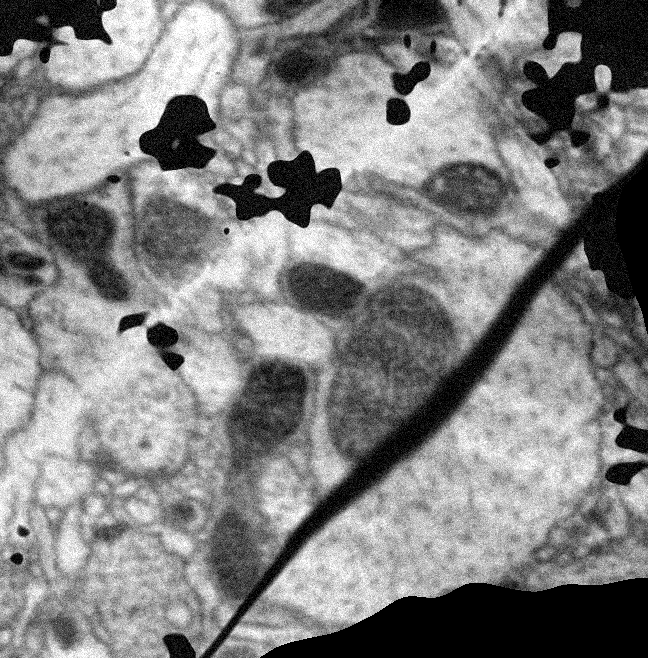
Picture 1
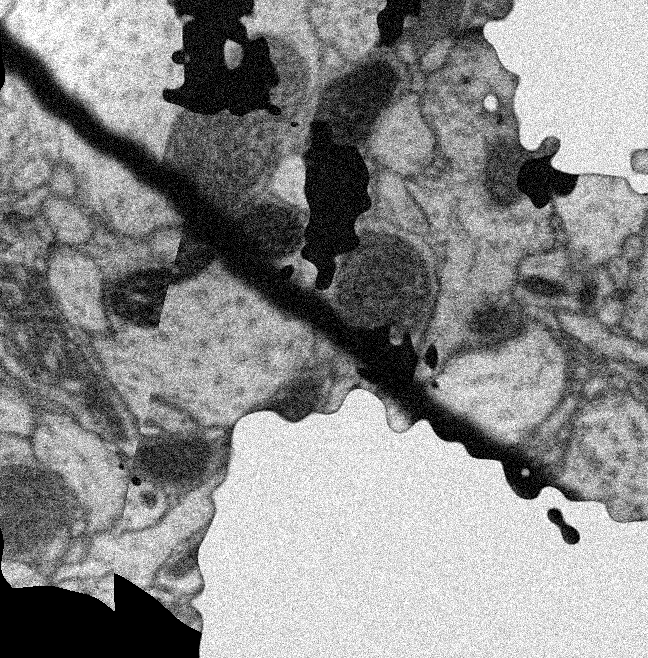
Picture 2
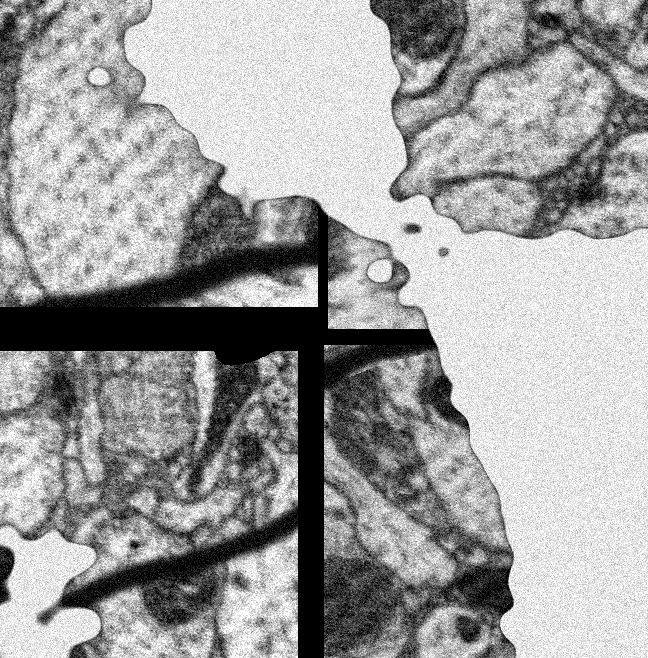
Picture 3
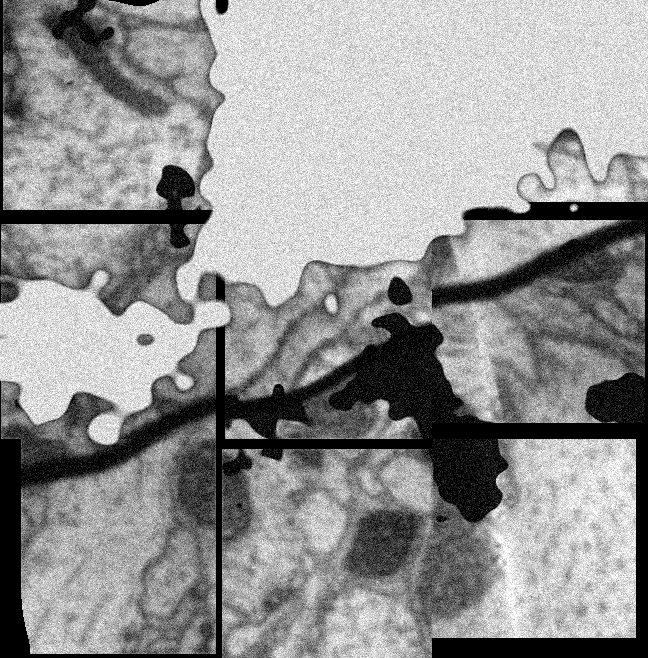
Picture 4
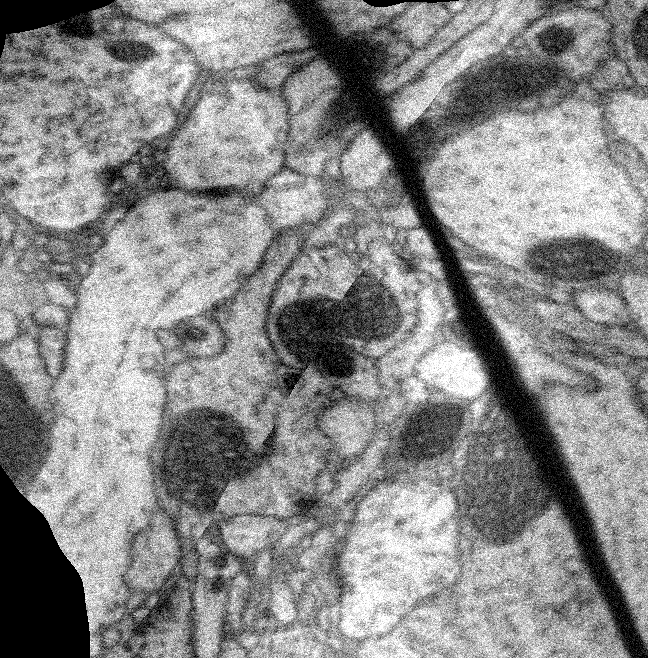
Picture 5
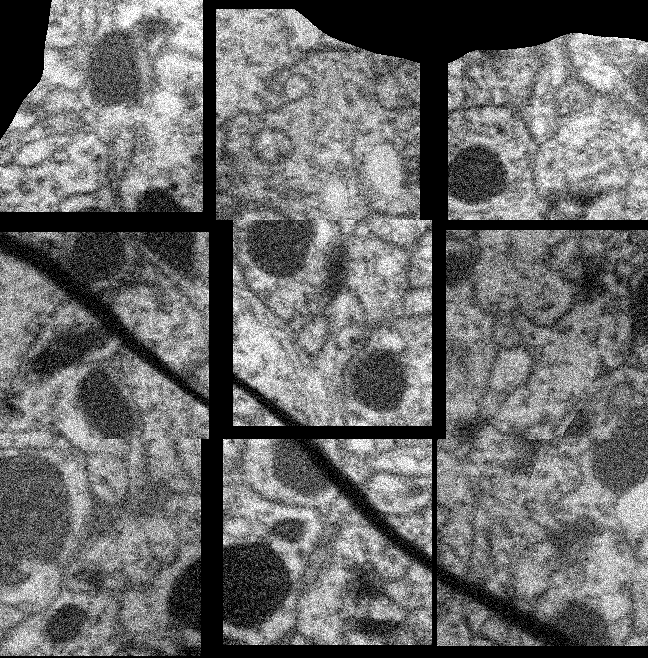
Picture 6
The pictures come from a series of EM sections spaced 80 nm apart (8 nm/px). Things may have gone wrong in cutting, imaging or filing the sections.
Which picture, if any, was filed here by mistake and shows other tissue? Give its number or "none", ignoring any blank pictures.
6

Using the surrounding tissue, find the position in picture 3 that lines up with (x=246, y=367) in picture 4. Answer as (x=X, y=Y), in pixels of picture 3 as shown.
(x=499, y=74)

